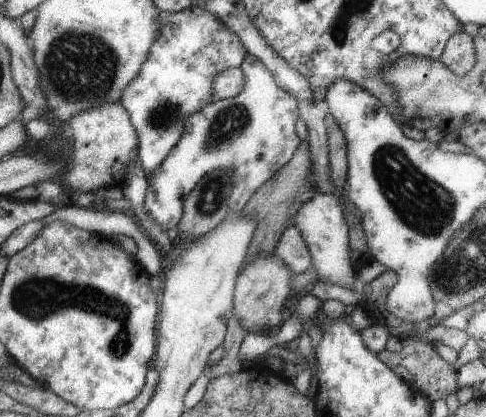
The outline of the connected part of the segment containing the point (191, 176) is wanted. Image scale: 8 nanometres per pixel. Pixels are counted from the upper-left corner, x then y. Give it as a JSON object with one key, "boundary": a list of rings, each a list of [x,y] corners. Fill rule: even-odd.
{"boundary":[[[249,54],[238,68],[244,75],[241,91],[233,97],[209,102],[188,115],[176,145],[165,154],[156,170],[145,176],[147,189],[142,206],[167,231],[180,222],[184,199],[205,174],[217,170],[229,172],[232,187],[227,198],[228,209],[239,212],[269,178],[281,171],[301,145],[293,128],[299,117],[296,97],[277,85],[272,72],[257,56]]]}

